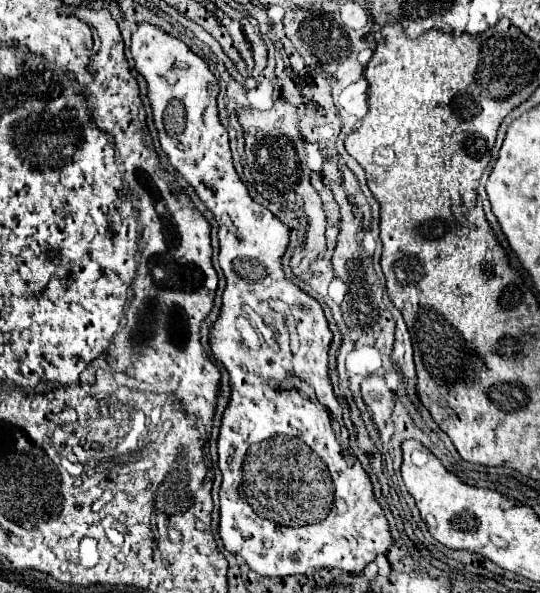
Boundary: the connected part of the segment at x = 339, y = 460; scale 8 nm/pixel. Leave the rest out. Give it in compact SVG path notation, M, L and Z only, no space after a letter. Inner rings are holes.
M142 22L132 34L130 50L136 70L148 82L148 98L152 102L162 150L172 166L196 188L196 194L220 224L218 260L228 284L222 296L222 314L210 336L210 346L212 356L226 366L232 384L232 400L224 410L218 438L218 464L222 470L218 532L224 548L240 554L260 576L290 576L318 568L360 572L378 554L386 554L394 538L384 510L374 498L366 470L350 454L342 404L328 376L328 350L334 334L328 328L324 308L282 272L282 256L290 242L290 228L270 210L256 204L246 184L236 174L228 146L228 130L220 124L216 108L220 84L208 64L182 40L148 22ZM270 300L284 302L286 312L276 312ZM288 314L296 320L294 340L288 328Z

